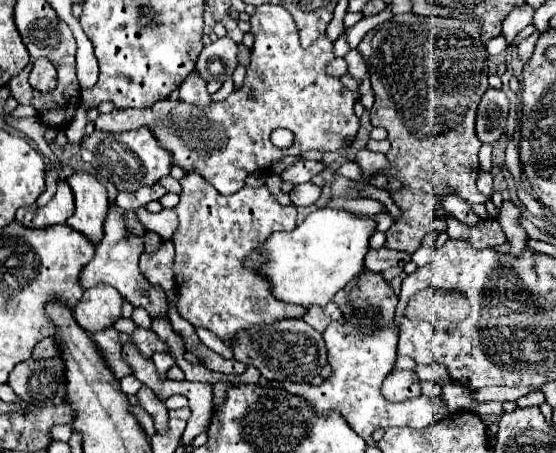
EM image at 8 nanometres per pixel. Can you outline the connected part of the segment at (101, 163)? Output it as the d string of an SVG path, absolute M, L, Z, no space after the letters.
M145 128L117 134L95 130L91 136L83 138L81 156L83 162L89 162L99 176L109 180L119 192L135 192L143 186L153 186L153 182L159 182L171 172L171 154L157 146L151 130Z

